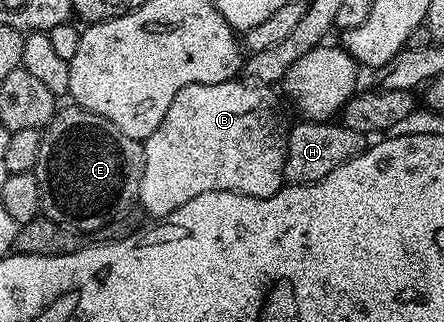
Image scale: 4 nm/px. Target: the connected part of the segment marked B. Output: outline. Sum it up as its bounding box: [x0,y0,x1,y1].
[137,78,287,218]

